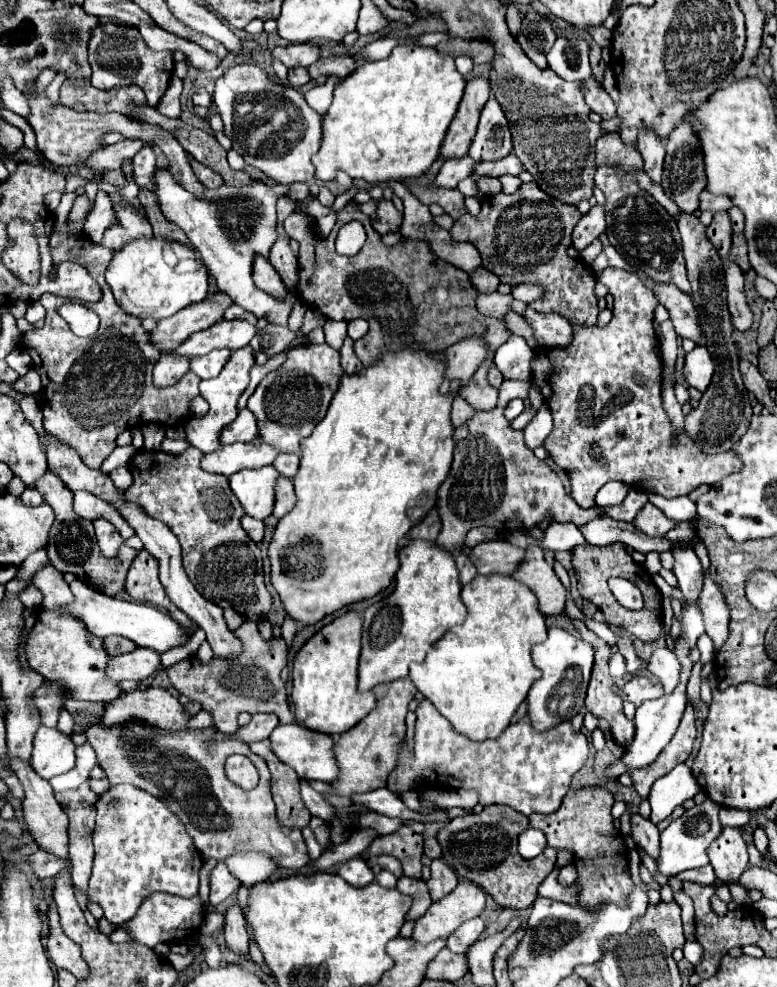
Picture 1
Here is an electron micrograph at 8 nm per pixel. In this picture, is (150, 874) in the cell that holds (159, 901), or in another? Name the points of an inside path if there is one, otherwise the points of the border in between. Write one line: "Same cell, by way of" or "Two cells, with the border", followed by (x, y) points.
Two cells, with the border (120, 927), (134, 918), (143, 901), (149, 895), (152, 895), (152, 892), (169, 892), (187, 899), (198, 893)

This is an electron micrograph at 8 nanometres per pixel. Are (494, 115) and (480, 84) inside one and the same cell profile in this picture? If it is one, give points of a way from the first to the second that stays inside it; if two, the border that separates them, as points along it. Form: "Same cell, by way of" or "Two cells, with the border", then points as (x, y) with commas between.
Two cells, with the border (469, 153), (472, 140), (477, 132), (482, 110), (491, 95)

